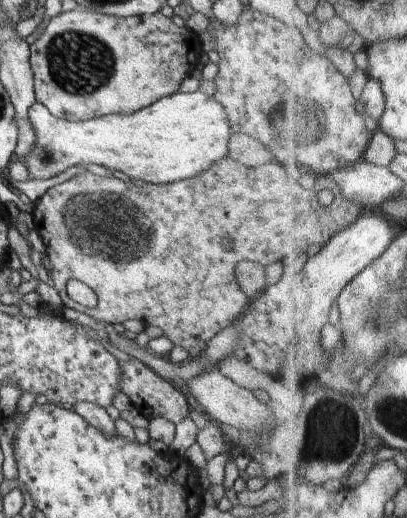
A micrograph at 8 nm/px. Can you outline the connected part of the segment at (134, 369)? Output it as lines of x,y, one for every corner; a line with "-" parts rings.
138,359
118,360
118,364
121,370
119,382
121,391
131,399
135,408
142,410
142,414
148,419
162,417
176,426
189,416
190,408
186,396
174,383
166,381

